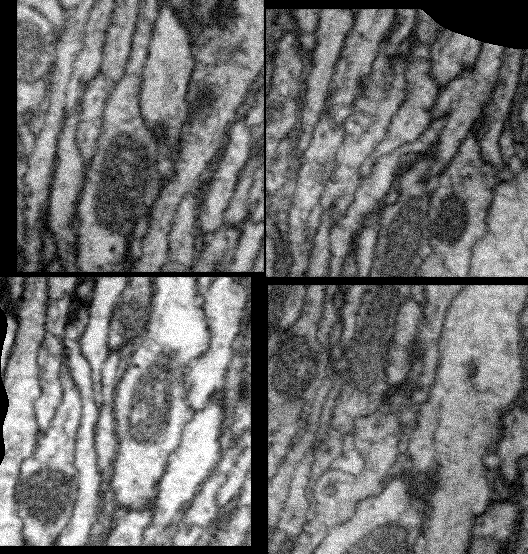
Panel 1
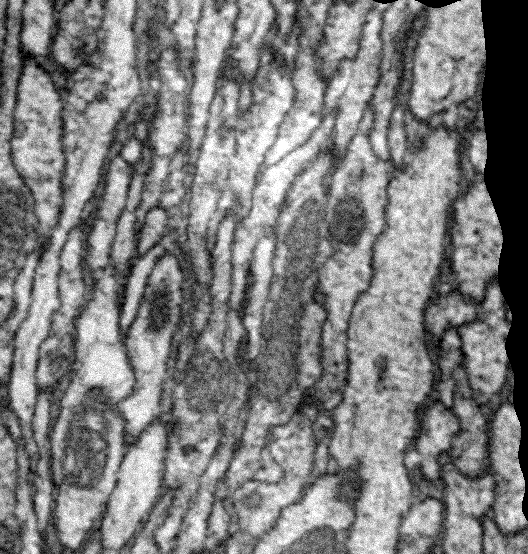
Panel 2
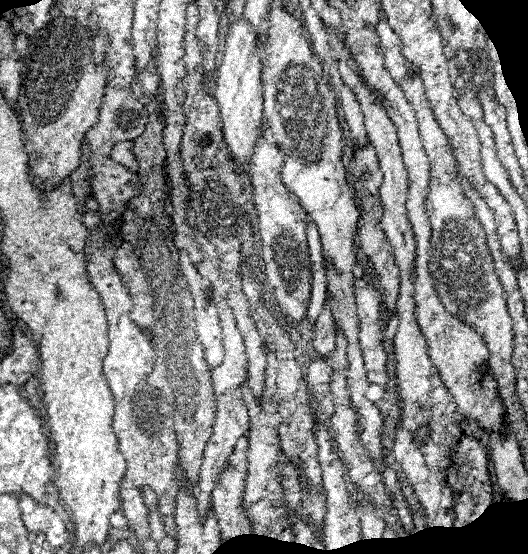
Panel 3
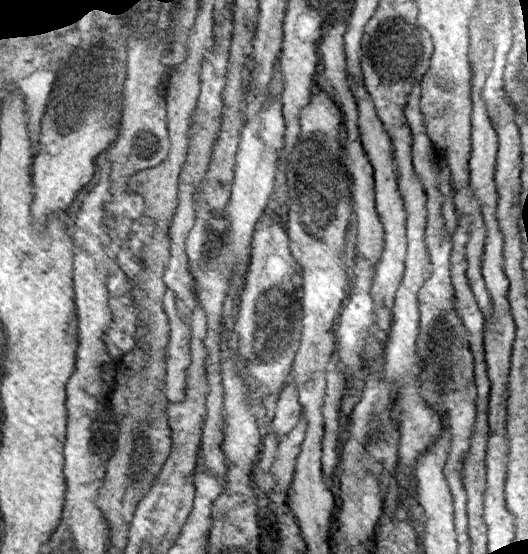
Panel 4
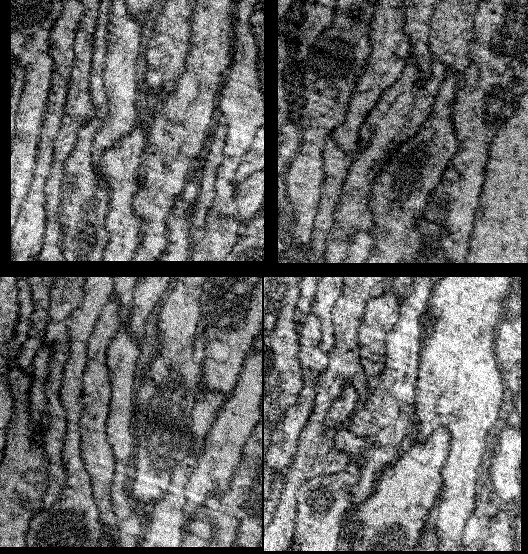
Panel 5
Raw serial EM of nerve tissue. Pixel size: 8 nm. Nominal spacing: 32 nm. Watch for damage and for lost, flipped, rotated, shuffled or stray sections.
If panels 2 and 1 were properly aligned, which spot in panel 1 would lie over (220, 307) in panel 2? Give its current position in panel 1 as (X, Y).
(317, 292)

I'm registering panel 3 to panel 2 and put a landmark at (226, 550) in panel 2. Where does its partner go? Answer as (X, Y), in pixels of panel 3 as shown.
(132, 63)

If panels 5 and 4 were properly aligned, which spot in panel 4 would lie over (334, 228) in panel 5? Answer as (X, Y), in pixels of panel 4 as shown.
(201, 399)

